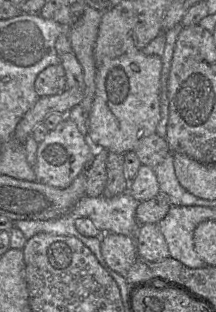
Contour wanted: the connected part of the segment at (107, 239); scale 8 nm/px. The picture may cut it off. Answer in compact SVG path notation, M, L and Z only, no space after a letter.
M104 233L100 241L101 253L108 266L125 277L139 258L136 242L125 235L116 233Z

